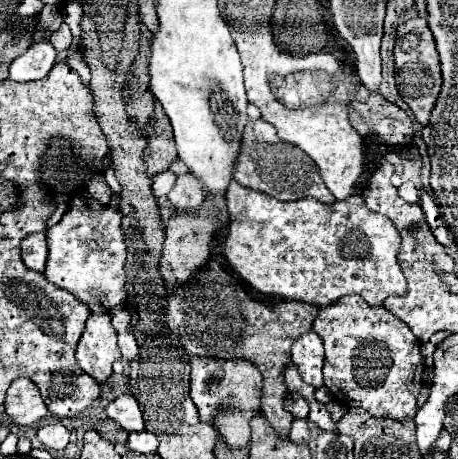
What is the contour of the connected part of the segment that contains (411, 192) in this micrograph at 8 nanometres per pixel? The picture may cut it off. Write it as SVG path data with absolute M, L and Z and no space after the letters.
M404 182L400 188L398 188L398 194L400 198L404 198L406 202L418 202L418 190L412 182Z

